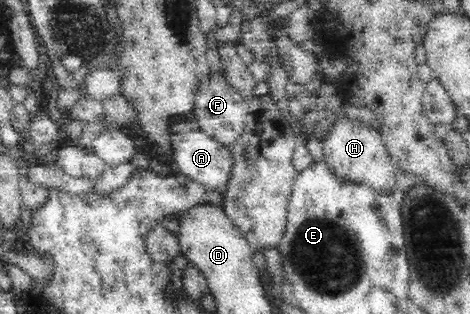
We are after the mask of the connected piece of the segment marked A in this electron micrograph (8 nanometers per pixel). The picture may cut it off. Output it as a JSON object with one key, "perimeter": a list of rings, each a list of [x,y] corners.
{"perimeter":[[[191,120],[189,125],[187,123],[177,123],[174,131],[174,136],[171,137],[171,144],[173,144],[172,157],[181,174],[190,177],[200,187],[209,192],[219,192],[219,195],[225,195],[234,171],[234,157],[230,148],[221,147],[215,139],[208,137],[198,127],[195,120]]]}

